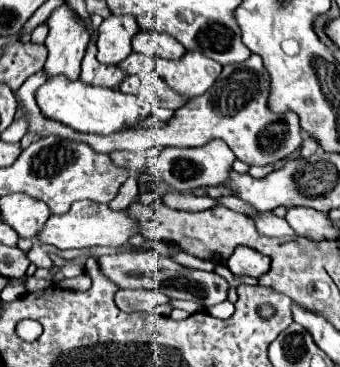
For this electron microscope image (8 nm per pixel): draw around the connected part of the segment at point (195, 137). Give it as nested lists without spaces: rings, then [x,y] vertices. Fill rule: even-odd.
[[[251,54],[245,62],[239,64],[229,64],[223,66],[221,76],[205,92],[203,96],[197,96],[189,100],[183,108],[175,112],[175,116],[167,122],[163,128],[137,128],[137,130],[127,130],[127,132],[117,132],[113,136],[89,136],[71,130],[69,126],[49,120],[43,116],[35,102],[35,92],[41,84],[45,84],[45,74],[37,72],[25,84],[17,90],[17,106],[21,110],[21,116],[27,120],[27,132],[35,134],[37,138],[45,136],[57,136],[63,140],[73,140],[73,142],[85,142],[89,144],[95,152],[107,152],[111,154],[113,150],[129,150],[129,152],[141,152],[153,146],[167,148],[167,146],[203,146],[213,138],[221,138],[227,142],[227,146],[235,152],[235,156],[247,164],[257,164],[265,166],[275,160],[283,160],[295,150],[301,148],[301,128],[299,128],[299,116],[295,112],[285,112],[277,116],[275,112],[269,112],[269,72],[265,72],[263,60],[257,54]]]

